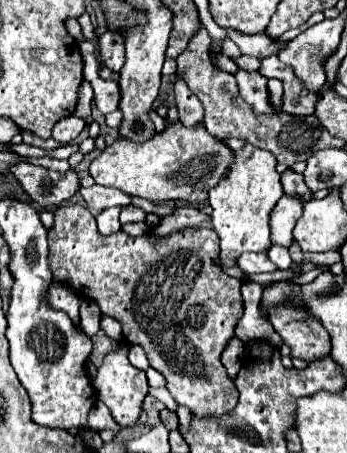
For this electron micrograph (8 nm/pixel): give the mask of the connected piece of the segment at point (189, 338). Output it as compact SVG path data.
M65 204L55 210L55 224L51 230L47 230L47 240L53 280L67 284L89 300L95 300L105 316L119 320L125 340L143 346L149 364L165 376L167 390L177 400L177 404L187 406L199 418L223 416L235 408L239 394L235 384L229 380L225 366L221 364L221 352L235 336L235 326L243 316L243 282L239 278L227 276L215 262L219 258L219 236L215 236L213 228L187 228L171 234L159 244L155 244L155 240L147 234L133 238L123 230L101 236L97 232L95 218L87 208L79 204Z

